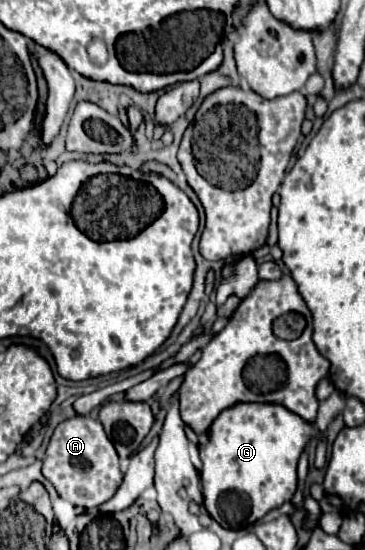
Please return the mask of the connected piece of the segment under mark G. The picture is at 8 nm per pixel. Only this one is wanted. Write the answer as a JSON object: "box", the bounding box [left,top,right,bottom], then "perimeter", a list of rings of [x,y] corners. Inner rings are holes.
{"box":[198,403,314,529],"perimeter":[[[236,403],[222,411],[206,433],[208,441],[198,445],[206,511],[218,523],[248,529],[268,511],[290,501],[296,491],[298,459],[314,433],[314,423],[306,423],[300,415],[274,403]]]}

